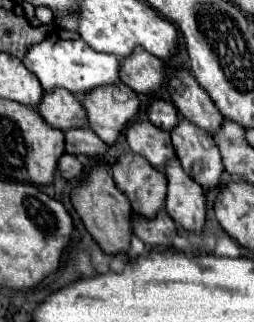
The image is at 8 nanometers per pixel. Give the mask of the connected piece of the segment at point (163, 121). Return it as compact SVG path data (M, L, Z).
M163 99L149 103L147 113L149 113L149 121L153 125L157 125L159 129L165 129L165 131L173 131L173 127L179 123L177 109L173 107L173 103L167 103Z

